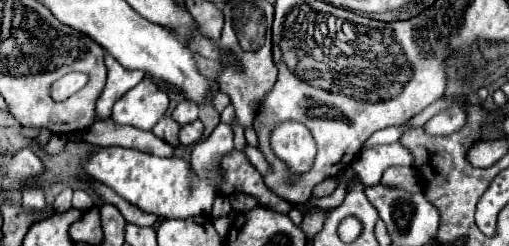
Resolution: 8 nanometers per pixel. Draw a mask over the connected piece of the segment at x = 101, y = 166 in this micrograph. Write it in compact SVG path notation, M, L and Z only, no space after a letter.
M105 147L95 153L87 163L83 163L87 173L97 181L111 187L129 203L137 205L143 211L163 215L167 219L183 219L189 215L209 215L215 201L215 191L197 179L183 159L161 159L149 153L125 149L125 147Z

